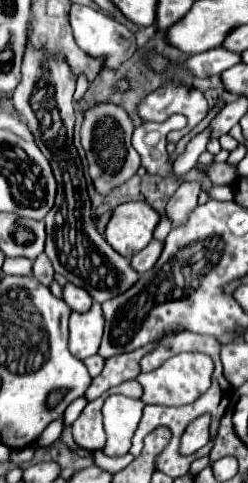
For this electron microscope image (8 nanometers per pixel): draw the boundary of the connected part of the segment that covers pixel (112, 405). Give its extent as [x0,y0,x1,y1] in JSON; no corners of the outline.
[103,395,145,455]

